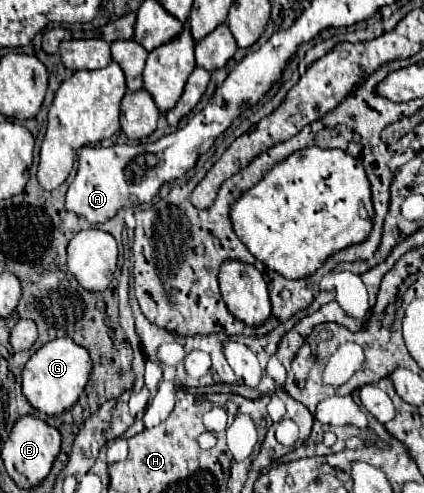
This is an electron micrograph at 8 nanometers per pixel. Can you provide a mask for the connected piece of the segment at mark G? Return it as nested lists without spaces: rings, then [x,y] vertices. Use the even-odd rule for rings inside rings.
[[[70,338],[50,340],[26,362],[22,372],[22,392],[34,410],[46,416],[60,416],[78,402],[90,378],[90,370],[92,360],[86,348],[74,344]]]

